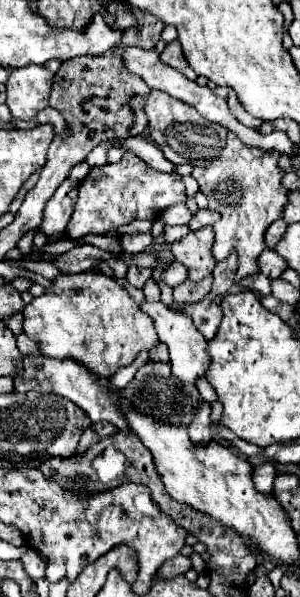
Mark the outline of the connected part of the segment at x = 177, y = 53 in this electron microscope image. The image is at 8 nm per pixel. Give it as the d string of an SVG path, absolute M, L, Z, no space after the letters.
M178 40L166 44L164 52L160 54L160 60L162 60L164 64L180 70L180 72L182 72L186 78L190 78L190 80L196 80L196 78L198 78L198 74L188 66L188 62L186 62L186 58L184 58L184 54L182 54L182 48L180 48L180 44L178 44Z

